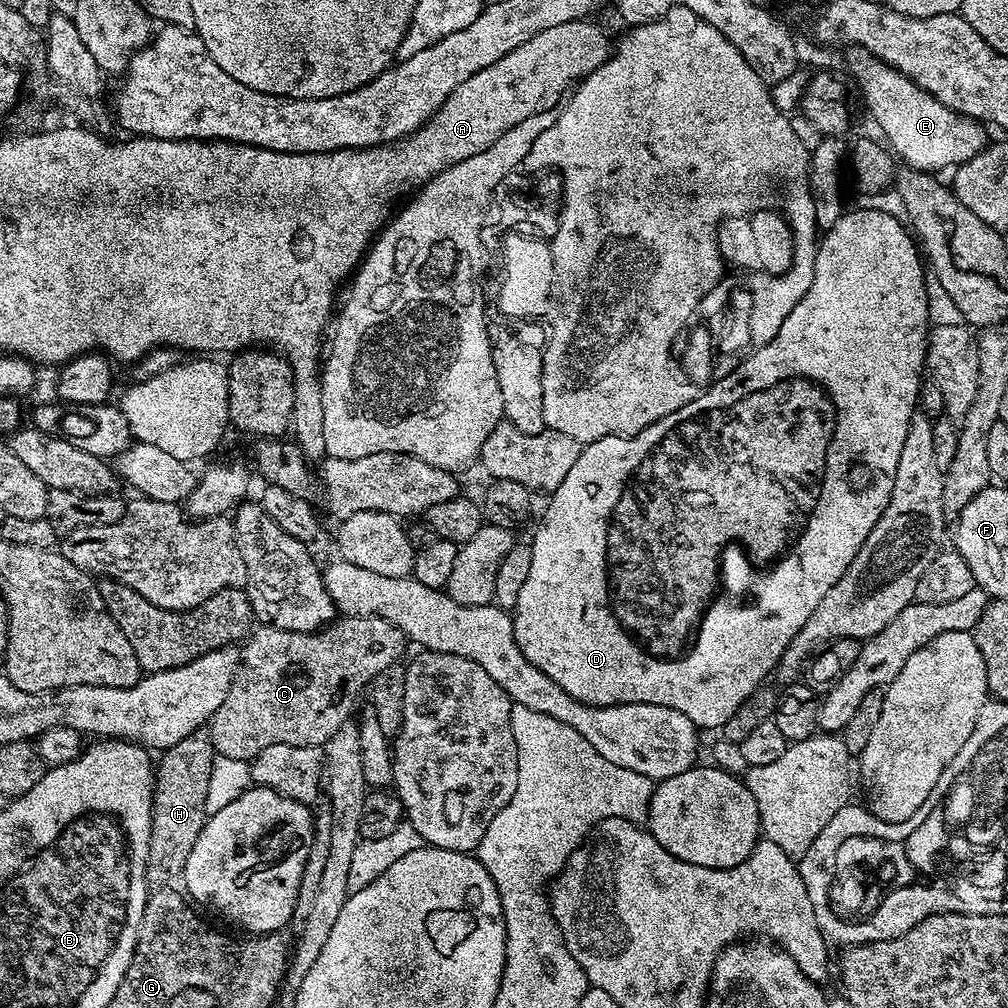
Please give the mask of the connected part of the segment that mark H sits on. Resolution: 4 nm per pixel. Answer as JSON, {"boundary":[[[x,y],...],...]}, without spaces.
{"boundary":[[[199,731],[165,749],[161,756],[154,770],[151,832],[147,846],[147,884],[152,890],[167,887],[183,875],[190,850],[208,817],[206,789],[215,749],[211,737]]]}

